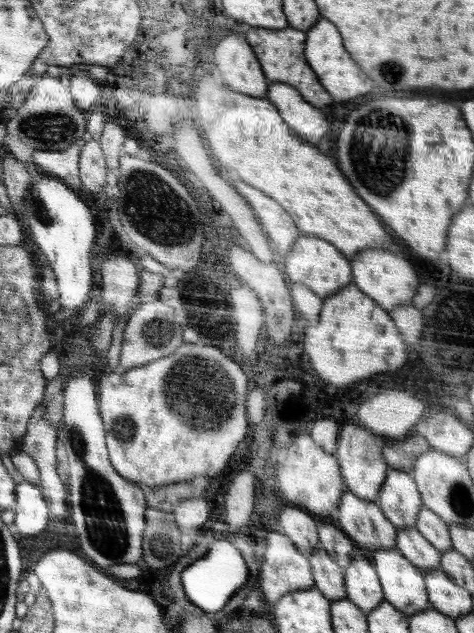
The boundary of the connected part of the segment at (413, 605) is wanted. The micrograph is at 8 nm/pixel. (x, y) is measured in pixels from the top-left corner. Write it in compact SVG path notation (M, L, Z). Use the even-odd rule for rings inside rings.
M396 549L376 550L372 554L384 601L408 617L431 609L422 571Z

